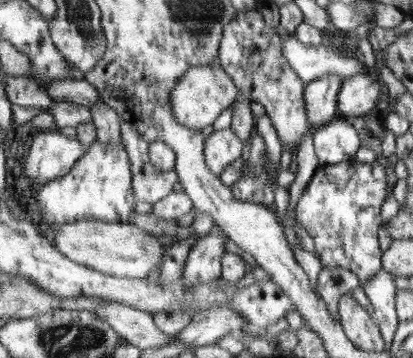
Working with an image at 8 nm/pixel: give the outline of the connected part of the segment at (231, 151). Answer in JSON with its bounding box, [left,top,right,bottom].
[204,128,245,176]

